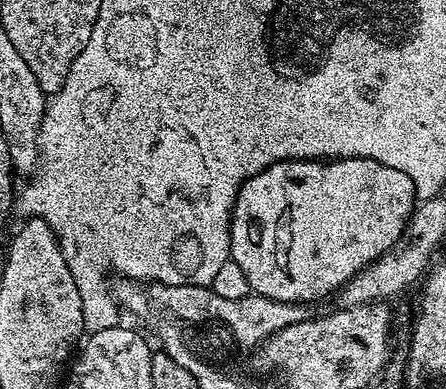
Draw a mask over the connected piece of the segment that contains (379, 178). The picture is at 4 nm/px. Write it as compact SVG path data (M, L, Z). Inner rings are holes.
M336 158L333 160L307 160L304 162L277 162L264 172L252 176L240 188L234 201L234 211L230 214L230 257L233 265L242 269L251 291L263 294L277 302L304 302L315 304L321 298L337 295L346 283L353 280L362 271L363 266L370 266L384 252L388 252L402 238L410 215L414 213L416 195L412 180L400 172L400 168L388 168L388 164L380 164L367 158Z

